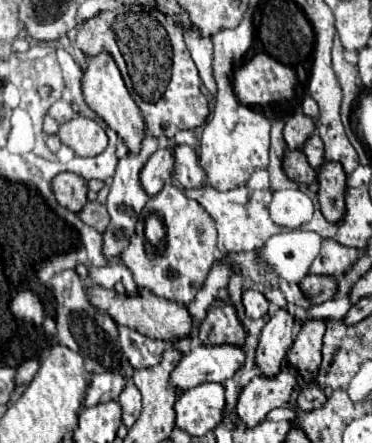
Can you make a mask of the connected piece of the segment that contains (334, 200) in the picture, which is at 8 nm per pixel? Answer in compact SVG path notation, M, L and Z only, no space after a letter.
M323 162L317 168L319 180L319 206L327 220L339 222L345 214L345 190L347 190L347 174L339 162Z

